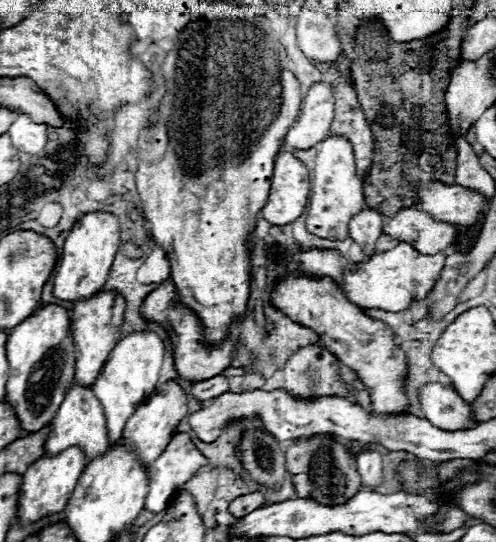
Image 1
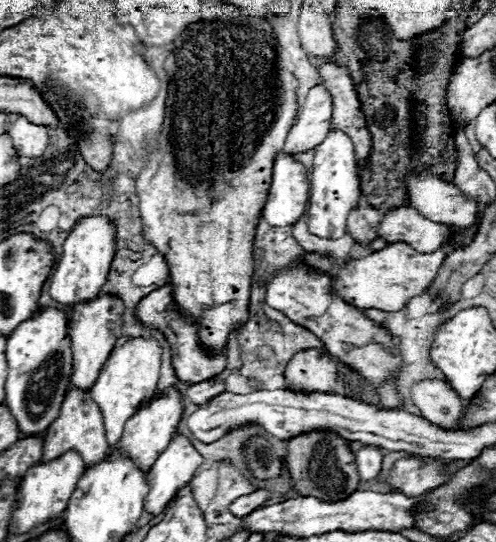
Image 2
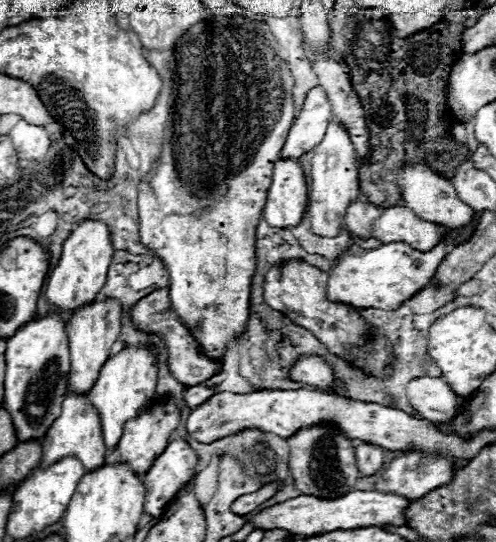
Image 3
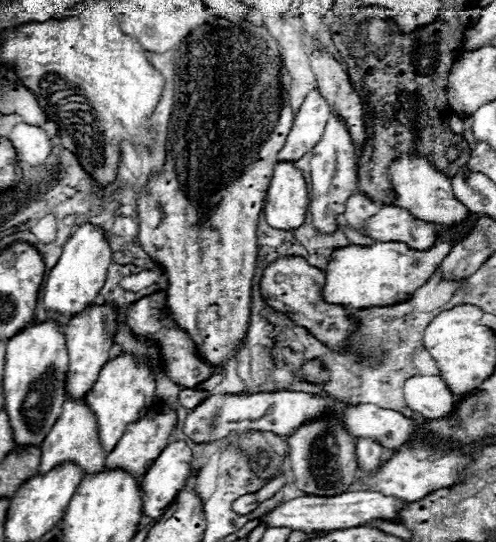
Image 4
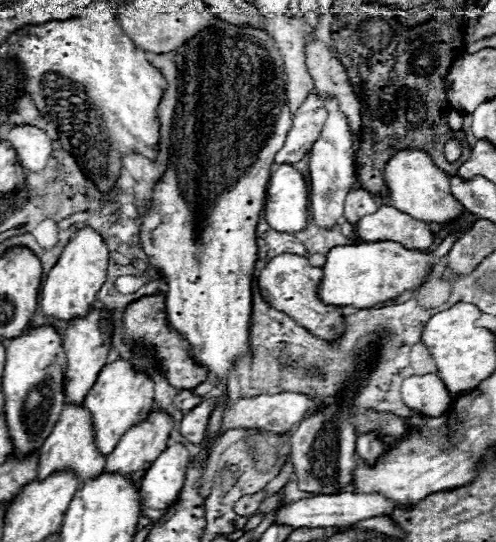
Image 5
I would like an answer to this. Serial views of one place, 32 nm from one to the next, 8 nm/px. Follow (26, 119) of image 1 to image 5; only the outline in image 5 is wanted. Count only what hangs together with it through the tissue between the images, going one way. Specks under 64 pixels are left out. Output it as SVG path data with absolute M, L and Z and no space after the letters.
M18 124L16 128L10 130L8 140L16 150L18 162L32 172L40 172L40 168L46 166L52 154L52 140L42 128L36 126Z

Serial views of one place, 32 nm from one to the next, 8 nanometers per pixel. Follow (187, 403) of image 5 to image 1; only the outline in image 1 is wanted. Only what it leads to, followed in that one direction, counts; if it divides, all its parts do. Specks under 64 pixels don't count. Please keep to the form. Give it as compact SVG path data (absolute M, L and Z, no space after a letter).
M218 374L214 378L196 382L194 388L192 388L192 394L198 400L210 400L214 396L220 396L222 392L228 392L228 390L230 390L230 380L226 376L222 376L222 374Z

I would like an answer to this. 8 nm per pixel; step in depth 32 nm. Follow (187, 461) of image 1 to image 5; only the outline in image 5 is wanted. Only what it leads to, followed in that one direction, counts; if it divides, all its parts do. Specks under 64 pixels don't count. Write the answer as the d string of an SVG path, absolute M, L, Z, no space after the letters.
M184 444L168 446L140 480L140 508L150 520L160 520L184 486L186 470L190 466L190 452Z

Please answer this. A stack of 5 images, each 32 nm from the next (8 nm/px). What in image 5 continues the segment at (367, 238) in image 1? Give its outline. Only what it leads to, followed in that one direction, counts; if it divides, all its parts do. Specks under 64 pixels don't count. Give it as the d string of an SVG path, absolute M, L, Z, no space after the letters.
M352 188L350 194L346 196L346 202L344 202L344 218L350 224L356 224L362 216L368 216L370 212L376 212L376 210L378 210L378 204L362 188Z

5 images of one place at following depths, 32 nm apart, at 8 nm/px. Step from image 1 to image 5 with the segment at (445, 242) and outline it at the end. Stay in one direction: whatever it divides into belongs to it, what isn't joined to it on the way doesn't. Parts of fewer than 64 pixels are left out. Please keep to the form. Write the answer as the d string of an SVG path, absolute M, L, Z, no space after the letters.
M380 206L378 212L364 216L356 226L356 234L370 242L400 242L410 250L428 250L434 242L430 224L414 220L394 206Z

